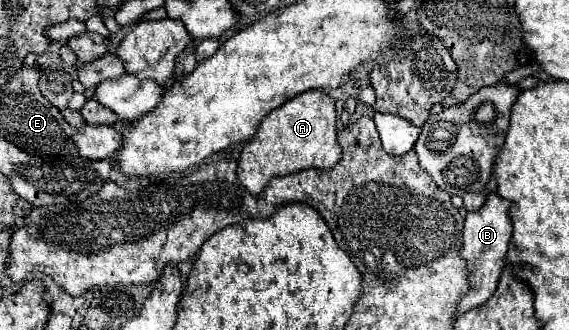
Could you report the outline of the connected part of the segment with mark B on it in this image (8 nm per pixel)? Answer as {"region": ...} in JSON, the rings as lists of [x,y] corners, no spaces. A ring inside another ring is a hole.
{"region":[[[495,192],[487,194],[485,204],[475,210],[469,212],[465,216],[465,228],[463,228],[463,248],[461,248],[461,256],[465,256],[467,264],[469,264],[469,294],[459,302],[459,314],[463,314],[463,310],[475,308],[485,304],[485,300],[491,298],[491,294],[497,288],[499,276],[505,268],[505,256],[507,256],[507,248],[509,248],[509,240],[511,240],[511,232],[513,232],[513,224],[511,224],[511,204],[505,202],[505,198],[497,196]]]}

